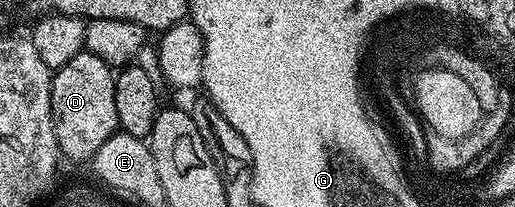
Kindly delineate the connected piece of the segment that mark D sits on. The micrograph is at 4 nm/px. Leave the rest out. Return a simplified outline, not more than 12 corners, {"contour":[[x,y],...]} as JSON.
{"contour":[[86,50],[54,69],[59,151],[91,162],[120,131],[112,65]]}

